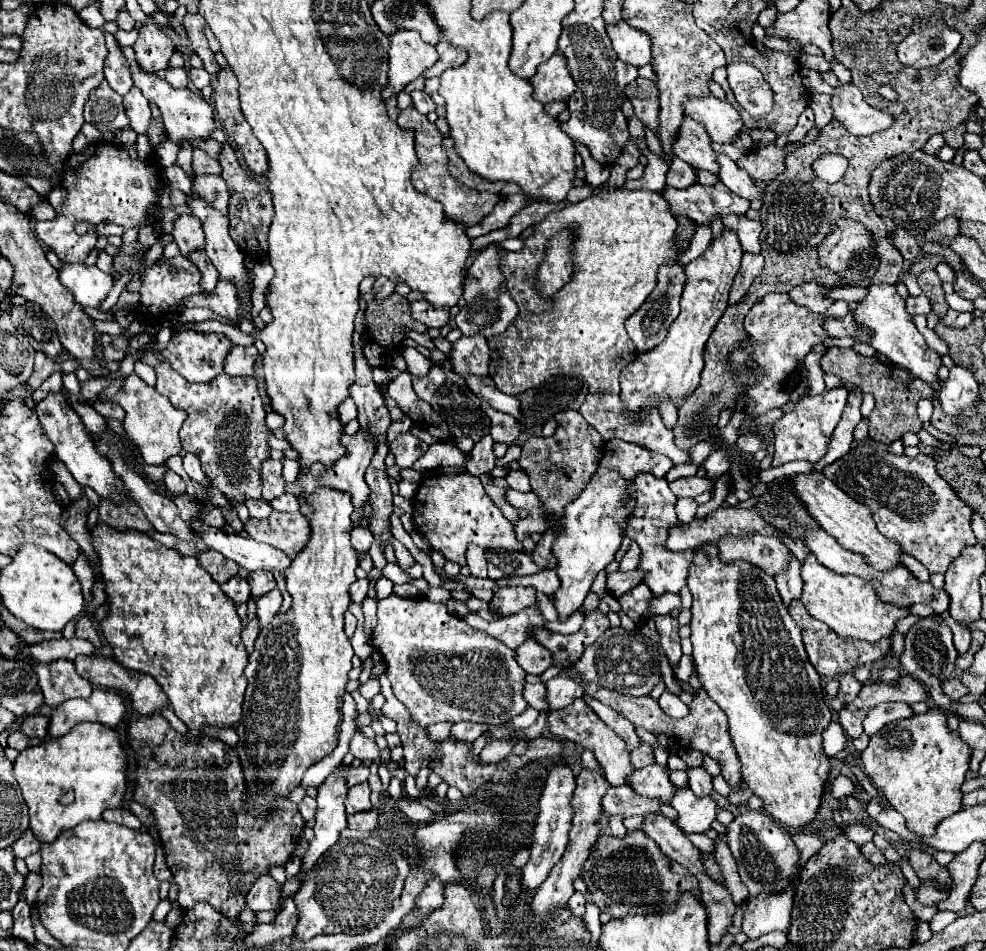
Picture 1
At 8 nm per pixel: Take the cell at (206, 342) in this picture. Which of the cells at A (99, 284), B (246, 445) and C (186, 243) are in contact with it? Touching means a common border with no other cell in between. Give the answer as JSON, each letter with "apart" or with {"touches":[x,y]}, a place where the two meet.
{"A":"apart","B":{"touches":[185,377]},"C":"apart"}

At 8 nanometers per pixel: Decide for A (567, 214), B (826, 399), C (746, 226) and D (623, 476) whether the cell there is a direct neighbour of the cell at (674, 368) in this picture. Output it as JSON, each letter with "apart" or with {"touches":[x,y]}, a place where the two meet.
{"A":{"touches":[622,397]},"B":"apart","C":{"touches":[737,237]},"D":"apart"}

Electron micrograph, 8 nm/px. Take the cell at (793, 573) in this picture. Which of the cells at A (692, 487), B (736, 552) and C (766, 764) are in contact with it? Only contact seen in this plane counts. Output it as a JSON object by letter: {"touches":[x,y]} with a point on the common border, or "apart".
{"A":"apart","B":{"touches":[784,567]},"C":{"touches":[779,592]}}

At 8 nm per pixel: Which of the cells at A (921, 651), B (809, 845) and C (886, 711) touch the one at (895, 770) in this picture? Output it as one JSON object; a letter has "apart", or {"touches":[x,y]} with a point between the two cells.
{"A":{"touches":[942,709]},"B":"apart","C":{"touches":[891,722]}}

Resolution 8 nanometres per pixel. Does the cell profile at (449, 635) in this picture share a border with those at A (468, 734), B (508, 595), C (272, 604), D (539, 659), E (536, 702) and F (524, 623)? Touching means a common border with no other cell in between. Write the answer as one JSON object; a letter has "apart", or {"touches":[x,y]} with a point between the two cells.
{"A":{"touches":[471,722]},"B":"apart","C":"apart","D":{"touches":[519,663]},"E":{"touches":[523,696]},"F":{"touches":[488,634]}}

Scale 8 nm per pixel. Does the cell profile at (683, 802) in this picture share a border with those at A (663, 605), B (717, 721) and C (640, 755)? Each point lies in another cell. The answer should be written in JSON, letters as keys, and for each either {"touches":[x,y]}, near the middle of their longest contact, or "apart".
{"A":"apart","B":"apart","C":"apart"}

